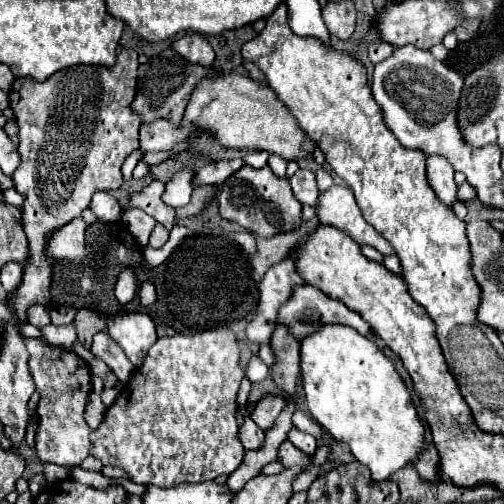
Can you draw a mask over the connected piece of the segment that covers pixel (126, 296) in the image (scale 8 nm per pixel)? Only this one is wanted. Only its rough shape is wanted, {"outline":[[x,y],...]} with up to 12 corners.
{"outline":[[131,270],[121,272],[115,296],[127,304],[135,296]]}

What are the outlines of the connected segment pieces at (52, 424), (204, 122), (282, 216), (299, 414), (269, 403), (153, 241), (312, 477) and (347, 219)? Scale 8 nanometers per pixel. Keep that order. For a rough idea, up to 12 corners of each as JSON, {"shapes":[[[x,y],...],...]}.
{"shapes":[[[23,336],[39,392],[37,456],[89,456],[89,364]],[[203,78],[181,126],[287,162],[317,144],[261,82]],[[241,166],[217,194],[219,214],[251,234],[301,224],[289,182]],[[307,410],[295,412],[293,426],[321,438],[319,424]],[[275,394],[259,398],[253,422],[269,430],[283,410],[283,398]],[[163,224],[151,232],[149,246],[161,248],[169,238]],[[316,466],[297,476],[292,484],[294,493],[307,491],[322,473]],[[347,186],[321,192],[315,216],[383,256],[391,244],[361,216]]]}

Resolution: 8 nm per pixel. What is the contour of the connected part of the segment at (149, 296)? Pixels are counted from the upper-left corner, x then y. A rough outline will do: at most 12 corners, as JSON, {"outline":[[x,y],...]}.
{"outline":[[149,280],[141,284],[141,306],[155,304],[155,286]]}

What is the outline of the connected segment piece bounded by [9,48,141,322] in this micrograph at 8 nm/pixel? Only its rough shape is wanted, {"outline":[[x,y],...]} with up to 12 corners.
{"outline":[[137,52],[9,90],[31,258],[9,308],[47,304],[45,238],[139,148]]}

